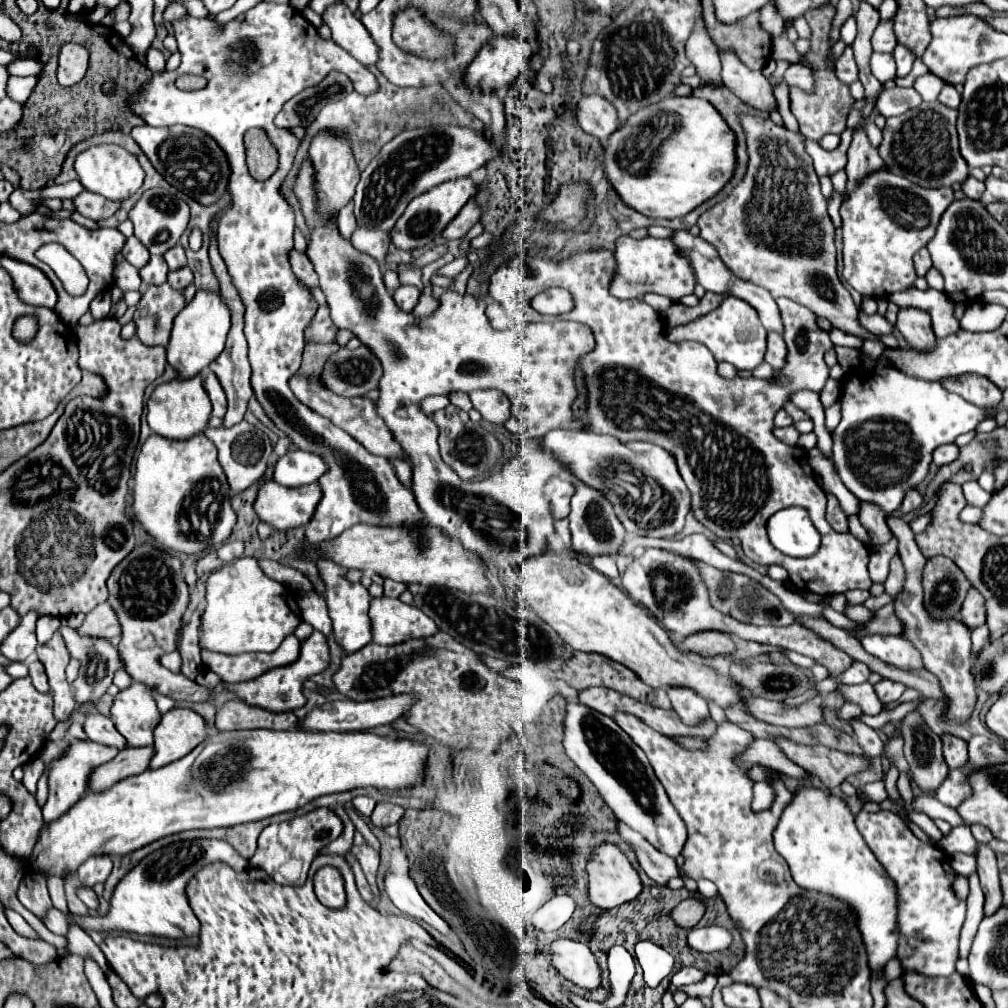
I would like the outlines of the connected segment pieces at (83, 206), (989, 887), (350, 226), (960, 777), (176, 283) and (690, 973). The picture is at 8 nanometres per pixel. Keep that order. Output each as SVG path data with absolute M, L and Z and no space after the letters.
M81 192L79 196L73 198L73 206L79 214L91 218L91 220L101 220L101 218L109 218L117 212L119 204L117 202L111 202L111 200L105 200L103 196L97 196L97 194L91 194L91 192Z
M981 844L977 850L977 872L985 892L985 916L991 916L997 912L997 908L1001 908L1001 886L995 852L985 844Z
M349 202L347 204L347 208L343 208L341 210L341 214L337 216L337 224L339 224L339 230L341 230L341 234L345 236L345 238L349 238L351 234L353 234L353 230L355 230L355 216L353 216L353 202Z
M965 768L963 770L951 770L947 774L947 778L941 782L941 786L937 788L937 800L945 806L959 806L969 794L971 794L971 788L967 784L967 772Z
M187 266L187 268L181 268L181 270L173 270L173 272L169 272L169 276L167 276L167 284L173 286L175 290L183 290L183 288L189 286L191 282L193 282L193 272L189 270L189 266Z
M681 968L679 972L673 974L671 984L673 986L687 986L691 982L701 982L704 979L705 973L697 968Z

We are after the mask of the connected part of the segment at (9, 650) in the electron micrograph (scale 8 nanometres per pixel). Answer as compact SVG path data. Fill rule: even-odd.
M29 612L21 618L19 626L3 640L1 652L13 662L27 662L29 654L35 652L37 638L35 638L35 622L39 620L37 612Z

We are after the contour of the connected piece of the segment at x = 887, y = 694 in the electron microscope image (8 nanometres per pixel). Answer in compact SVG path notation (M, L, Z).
M883 678L879 684L875 684L875 692L883 704L889 704L889 702L899 700L899 696L905 692L905 686L899 682L891 682L891 680Z

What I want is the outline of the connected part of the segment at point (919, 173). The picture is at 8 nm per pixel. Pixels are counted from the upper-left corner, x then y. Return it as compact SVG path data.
M921 102L917 108L907 110L901 116L889 118L883 128L883 142L879 146L879 156L885 160L885 166L925 188L951 186L963 182L969 174L969 166L959 154L959 140L955 130L957 110L941 102Z

